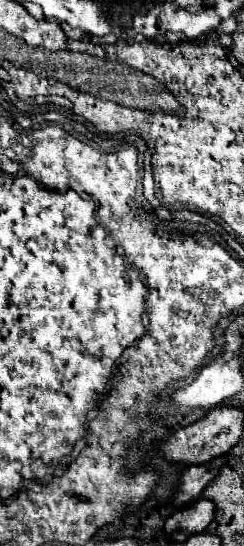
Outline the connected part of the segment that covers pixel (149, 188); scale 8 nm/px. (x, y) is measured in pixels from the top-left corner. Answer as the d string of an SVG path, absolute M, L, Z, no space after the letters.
M145 168L145 172L143 172L143 194L151 206L154 208L160 206L159 200L155 198L155 182L151 176L151 168Z

